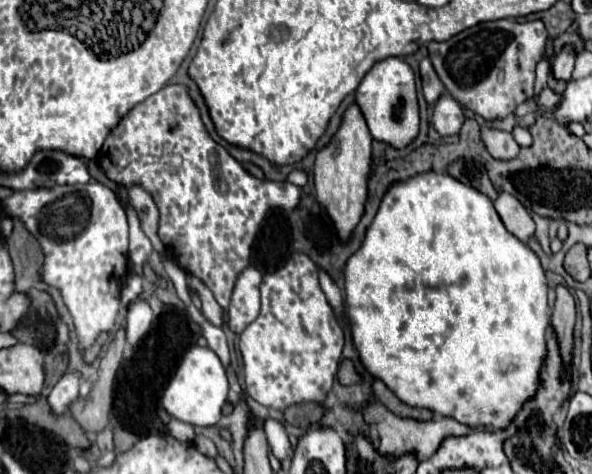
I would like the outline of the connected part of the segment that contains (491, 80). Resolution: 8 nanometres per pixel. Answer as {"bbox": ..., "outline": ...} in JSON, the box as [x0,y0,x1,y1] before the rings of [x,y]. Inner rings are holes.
{"bbox":[429,20,547,120],"outline":[[[493,20],[493,22],[481,22],[477,26],[471,26],[455,36],[451,36],[445,42],[429,42],[429,58],[433,62],[433,68],[437,68],[437,76],[445,84],[447,92],[457,100],[461,106],[481,114],[485,120],[505,118],[507,114],[515,112],[519,104],[523,104],[527,98],[533,96],[533,80],[535,80],[535,64],[543,58],[547,44],[547,30],[541,20],[533,22],[517,22],[517,20]]]}

